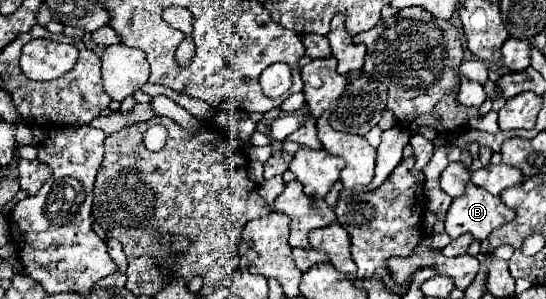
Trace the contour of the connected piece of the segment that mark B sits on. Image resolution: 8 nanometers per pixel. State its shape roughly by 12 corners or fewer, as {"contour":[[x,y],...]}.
{"contour":[[468,183],[446,213],[446,233],[484,241],[514,211]]}

